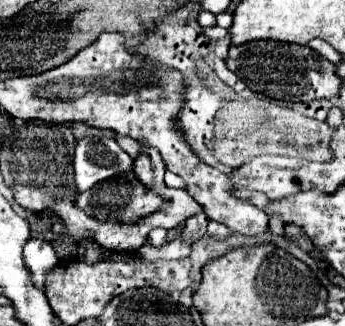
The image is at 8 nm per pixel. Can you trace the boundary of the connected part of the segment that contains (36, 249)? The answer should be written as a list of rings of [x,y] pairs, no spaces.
[[[31,238],[25,246],[25,258],[27,258],[27,266],[31,268],[31,274],[35,276],[35,282],[43,288],[43,274],[47,274],[57,264],[57,256],[51,240]]]

